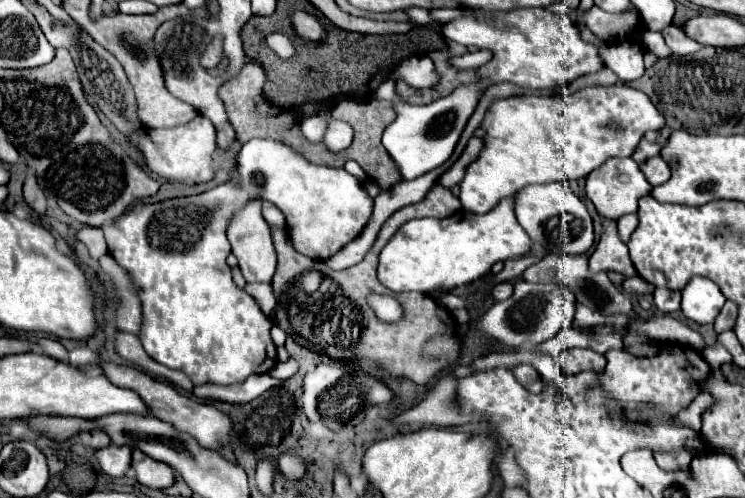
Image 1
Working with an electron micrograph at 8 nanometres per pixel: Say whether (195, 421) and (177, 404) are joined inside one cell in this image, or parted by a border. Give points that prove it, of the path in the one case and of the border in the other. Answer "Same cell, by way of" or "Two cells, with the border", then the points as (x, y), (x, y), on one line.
Same cell, by way of (185, 412)

